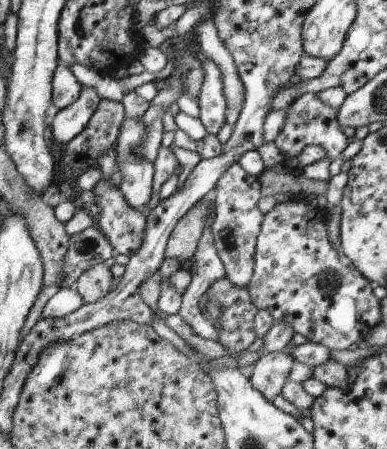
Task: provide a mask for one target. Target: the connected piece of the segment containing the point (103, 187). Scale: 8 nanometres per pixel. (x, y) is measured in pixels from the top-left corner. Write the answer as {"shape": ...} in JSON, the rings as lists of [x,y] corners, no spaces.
{"shape":[[[101,180],[93,189],[101,218],[96,226],[105,234],[117,255],[131,257],[142,248],[147,227],[147,214],[127,204],[113,184]]]}

